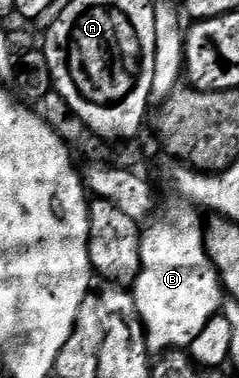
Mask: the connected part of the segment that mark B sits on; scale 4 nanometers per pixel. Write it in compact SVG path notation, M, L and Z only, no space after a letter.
M169 211L156 220L141 233L141 272L131 291L141 321L145 324L145 341L149 351L160 354L170 350L185 350L193 345L203 326L207 326L207 322L211 322L222 311L223 285L221 275L205 249L205 229L199 220L171 220Z

